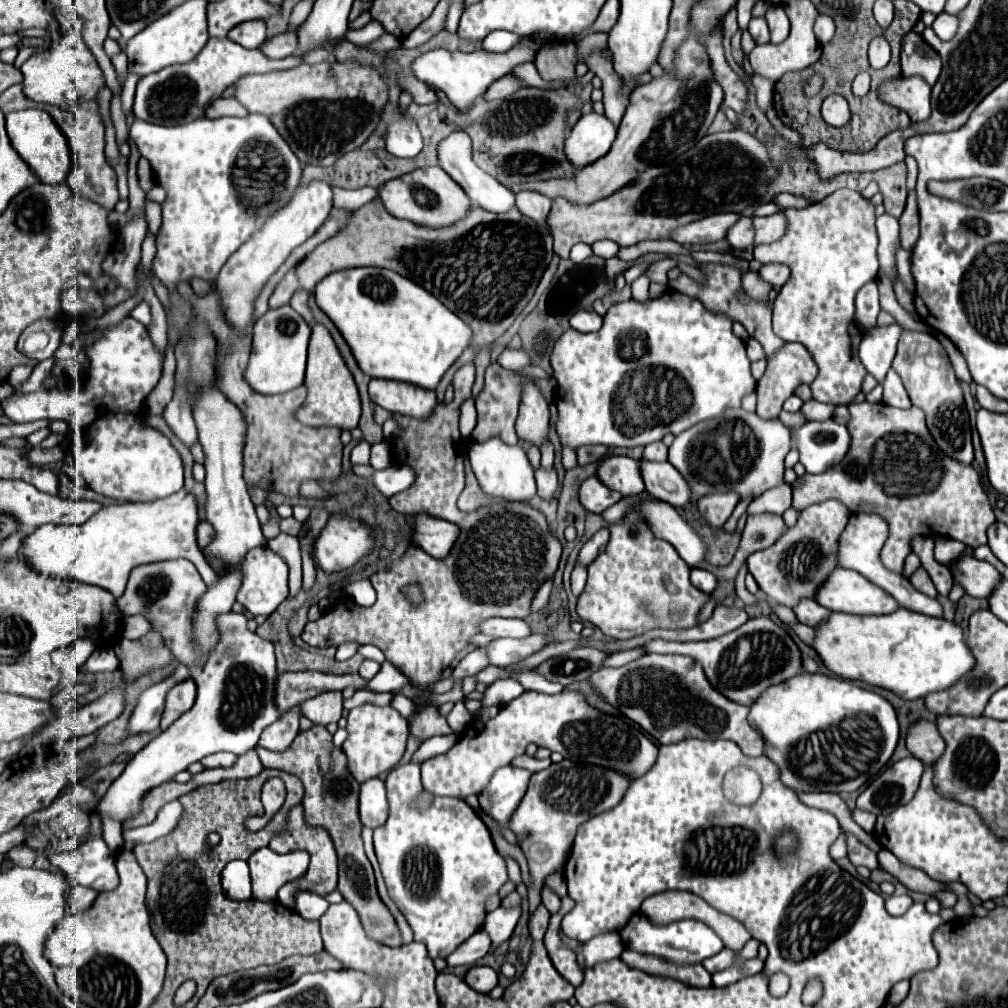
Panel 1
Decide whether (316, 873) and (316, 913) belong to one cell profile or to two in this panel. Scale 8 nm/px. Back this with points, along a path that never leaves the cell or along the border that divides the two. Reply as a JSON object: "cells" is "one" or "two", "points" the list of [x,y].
{"cells":"two","points":[[294,909],[296,904],[296,897],[299,895],[299,892],[311,891],[315,894],[320,894],[321,896],[325,897]]}

